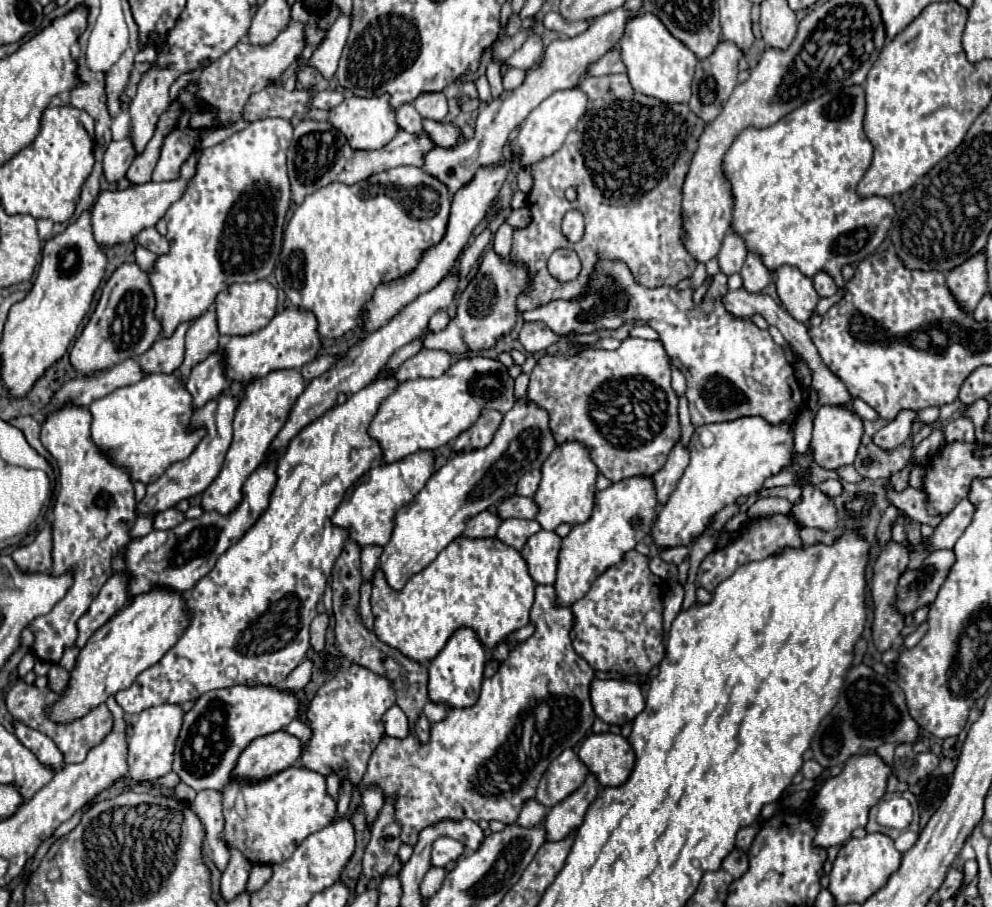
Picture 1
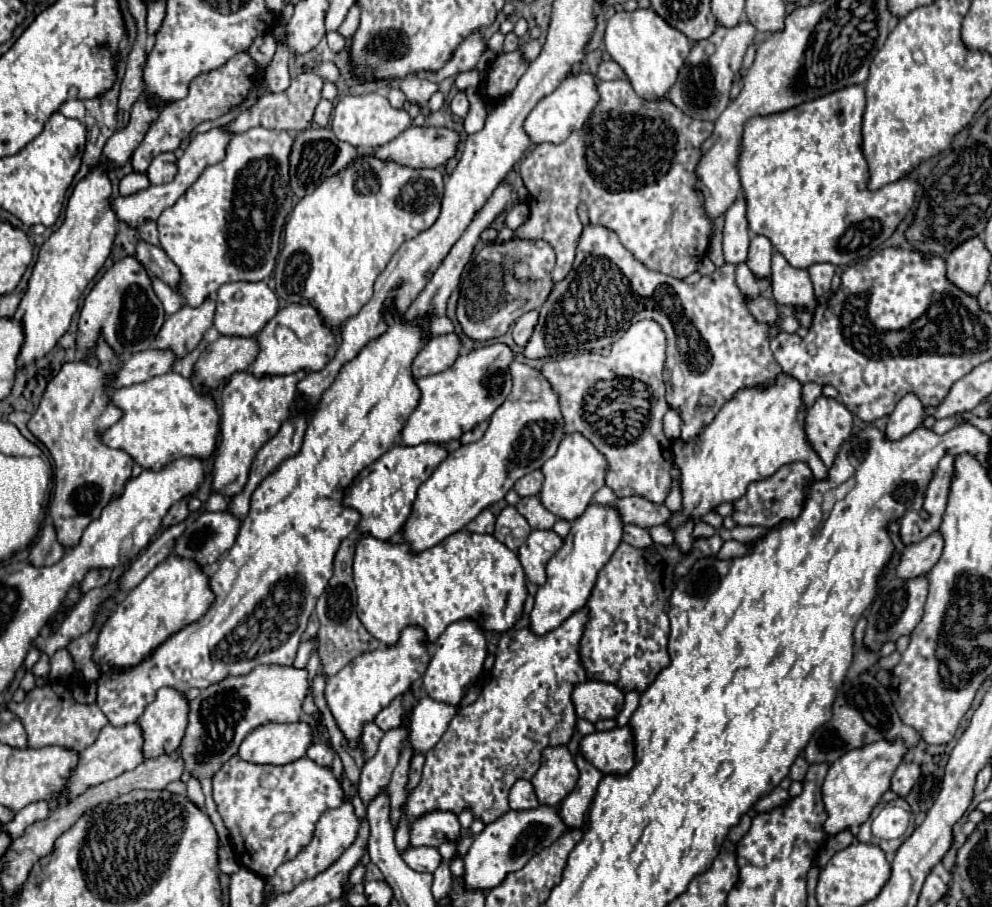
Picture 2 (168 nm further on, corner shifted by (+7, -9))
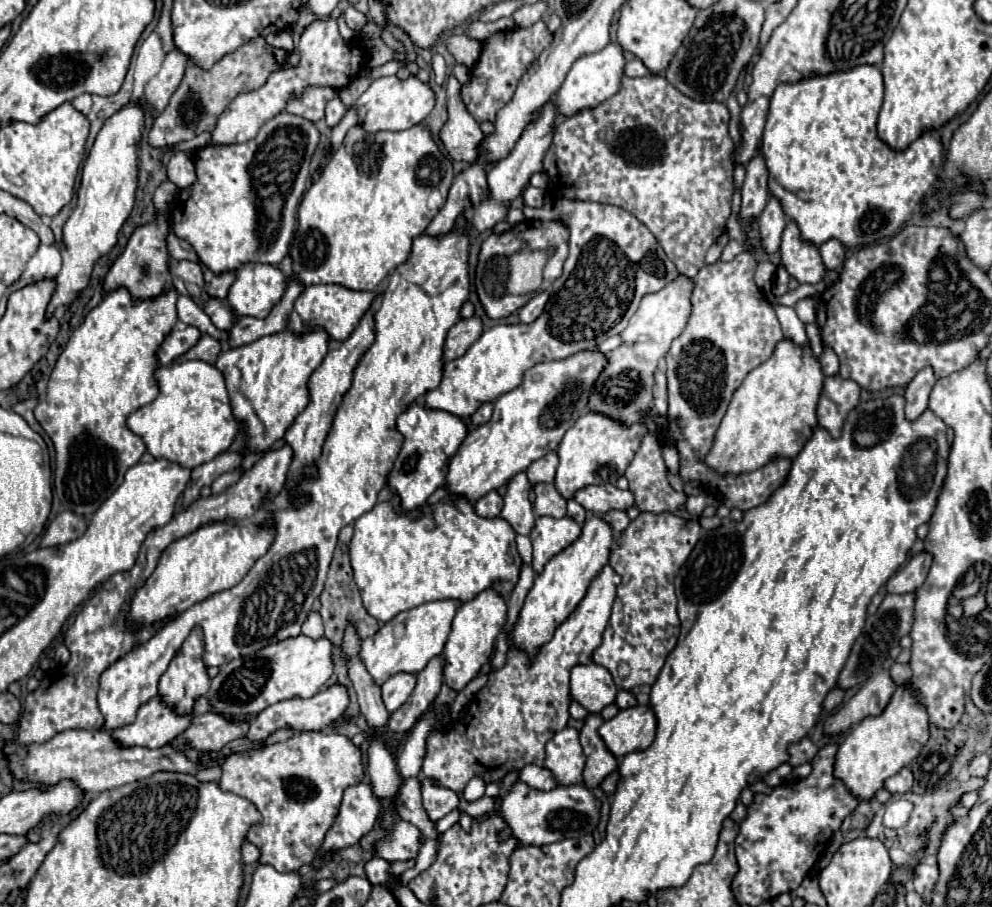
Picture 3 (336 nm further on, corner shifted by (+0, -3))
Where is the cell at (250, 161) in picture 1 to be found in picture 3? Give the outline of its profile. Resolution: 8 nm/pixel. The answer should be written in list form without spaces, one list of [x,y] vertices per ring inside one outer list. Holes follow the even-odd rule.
[[[279,113],[277,117],[263,123],[257,137],[247,143],[197,149],[197,179],[193,185],[179,191],[177,205],[171,209],[173,233],[187,241],[195,249],[199,263],[215,275],[237,271],[243,263],[279,265],[281,259],[289,253],[289,243],[297,223],[297,207],[305,191],[317,143],[319,131],[315,123],[309,123],[299,115]]]

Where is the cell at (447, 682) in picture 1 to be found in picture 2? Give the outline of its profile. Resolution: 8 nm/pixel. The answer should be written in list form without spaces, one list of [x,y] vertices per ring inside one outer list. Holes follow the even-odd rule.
[[[460,619],[446,627],[446,631],[434,643],[430,665],[422,677],[424,691],[442,703],[458,705],[468,685],[478,677],[486,659],[486,633],[474,619]]]

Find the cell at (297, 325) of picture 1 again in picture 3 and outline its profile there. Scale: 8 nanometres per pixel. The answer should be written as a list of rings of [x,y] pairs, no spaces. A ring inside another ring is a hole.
[[[311,285],[305,287],[303,293],[297,297],[291,315],[289,315],[289,331],[297,337],[313,331],[313,329],[323,329],[329,339],[333,341],[345,341],[353,329],[357,327],[361,315],[373,305],[377,293],[375,291],[351,291],[341,285]]]

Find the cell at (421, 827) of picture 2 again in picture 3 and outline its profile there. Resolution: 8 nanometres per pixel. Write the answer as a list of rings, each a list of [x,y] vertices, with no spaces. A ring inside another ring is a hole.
[[[421,779],[421,791],[423,791],[423,807],[433,823],[443,819],[447,813],[451,813],[459,805],[459,797],[455,791],[437,787],[429,779]]]

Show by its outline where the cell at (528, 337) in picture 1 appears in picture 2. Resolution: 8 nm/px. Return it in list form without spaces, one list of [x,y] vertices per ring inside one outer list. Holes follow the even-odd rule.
[[[536,309],[524,313],[524,315],[516,321],[516,325],[514,325],[514,329],[512,329],[512,335],[514,335],[514,341],[516,341],[518,347],[524,347],[524,345],[528,343],[530,335],[532,335],[532,331],[534,331],[534,327],[536,327],[536,321],[538,321],[538,311],[536,311]]]

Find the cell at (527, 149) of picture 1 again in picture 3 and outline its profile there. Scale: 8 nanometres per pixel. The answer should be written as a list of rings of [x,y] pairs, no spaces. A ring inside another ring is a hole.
[[[609,43],[605,49],[577,59],[573,67],[569,69],[565,81],[557,89],[557,93],[553,95],[553,105],[555,105],[557,115],[573,117],[583,109],[593,109],[601,105],[603,101],[607,101],[609,97],[613,97],[619,91],[619,81],[623,77],[623,65],[625,65],[625,57],[617,43]]]

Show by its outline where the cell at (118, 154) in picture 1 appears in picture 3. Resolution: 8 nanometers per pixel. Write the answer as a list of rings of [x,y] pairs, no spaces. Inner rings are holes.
[[[177,49],[167,53],[159,73],[145,85],[145,101],[153,107],[153,117],[157,117],[169,103],[169,97],[179,87],[189,61]]]

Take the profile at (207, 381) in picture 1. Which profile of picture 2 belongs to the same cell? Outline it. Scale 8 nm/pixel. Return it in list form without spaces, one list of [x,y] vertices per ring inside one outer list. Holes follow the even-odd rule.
[[[226,337],[210,343],[198,363],[194,365],[194,377],[206,387],[216,387],[236,371],[246,371],[258,355],[256,337]]]

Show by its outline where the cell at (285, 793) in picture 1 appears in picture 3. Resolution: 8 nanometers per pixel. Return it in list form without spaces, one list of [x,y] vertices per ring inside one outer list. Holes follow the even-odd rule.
[[[331,731],[295,733],[291,739],[281,743],[233,753],[225,759],[221,769],[223,769],[223,775],[219,779],[219,787],[223,791],[231,791],[251,801],[257,807],[257,811],[263,815],[263,821],[249,829],[247,841],[251,841],[261,851],[259,863],[267,863],[275,867],[279,873],[297,871],[299,867],[309,865],[313,861],[313,855],[321,847],[325,833],[339,811],[343,791],[351,785],[361,783],[363,779],[361,751],[351,743],[351,739]]]

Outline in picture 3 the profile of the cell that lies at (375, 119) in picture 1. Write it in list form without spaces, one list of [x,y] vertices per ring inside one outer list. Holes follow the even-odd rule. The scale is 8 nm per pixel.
[[[381,77],[375,79],[369,89],[355,101],[353,109],[357,111],[357,125],[367,133],[379,131],[405,131],[409,127],[421,125],[423,119],[431,113],[435,105],[435,97],[429,85],[419,81],[417,77],[409,77],[407,81],[399,81],[397,77]]]

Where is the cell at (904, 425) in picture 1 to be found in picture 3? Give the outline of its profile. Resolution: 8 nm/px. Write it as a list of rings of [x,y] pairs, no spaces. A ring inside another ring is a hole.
[[[929,367],[919,371],[915,375],[915,379],[907,385],[907,389],[905,389],[905,417],[909,421],[915,421],[925,413],[933,385],[935,385],[935,375]]]

